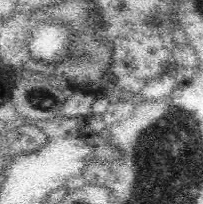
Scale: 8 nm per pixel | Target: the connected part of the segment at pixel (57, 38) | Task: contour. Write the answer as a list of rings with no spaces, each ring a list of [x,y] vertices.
[[[59,25],[58,32],[55,28],[49,26],[41,26],[39,30],[33,32],[31,40],[29,40],[29,52],[33,60],[43,60],[45,64],[57,60],[57,58],[65,58],[65,46],[70,41],[70,33],[64,25]]]

